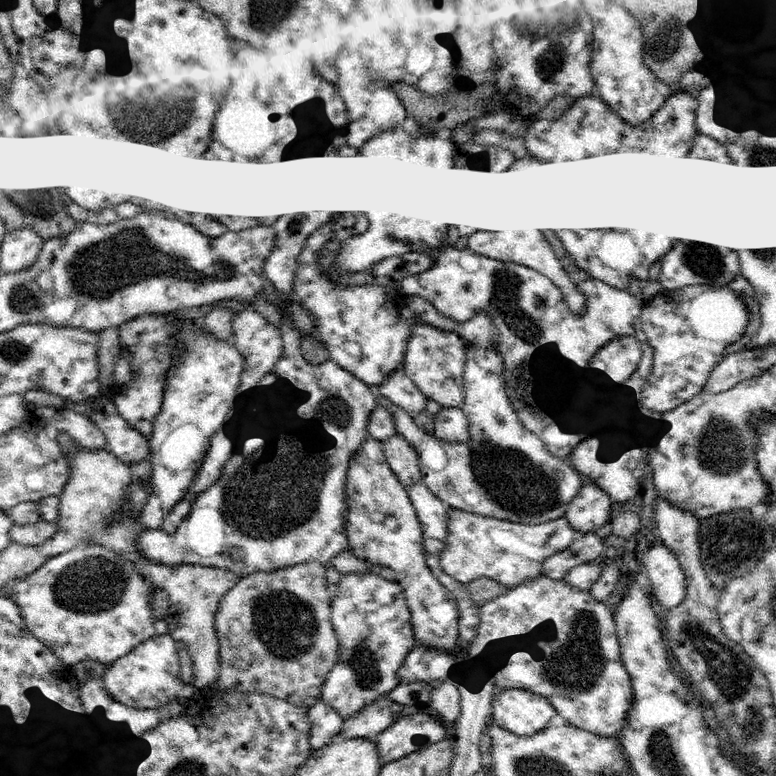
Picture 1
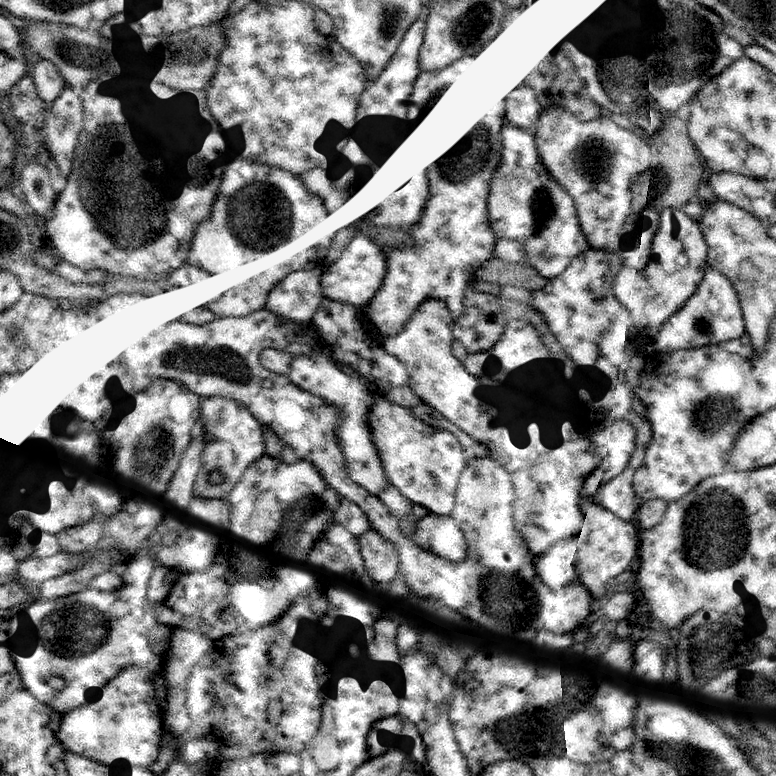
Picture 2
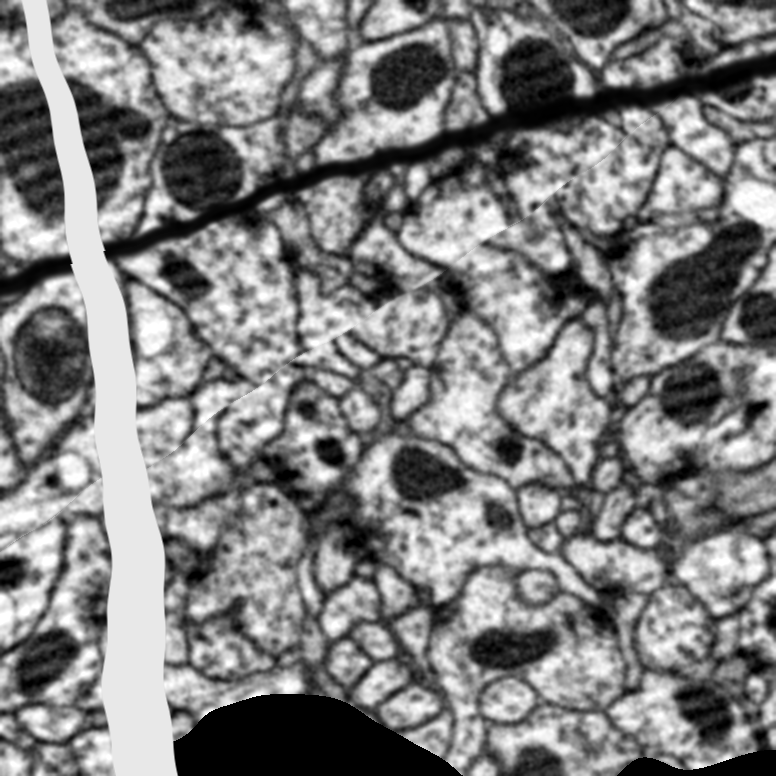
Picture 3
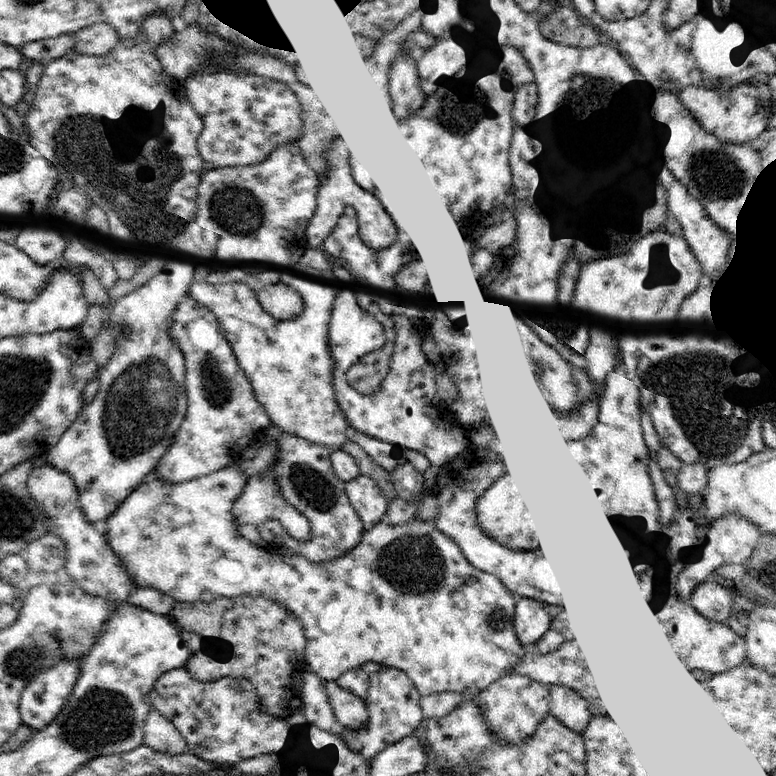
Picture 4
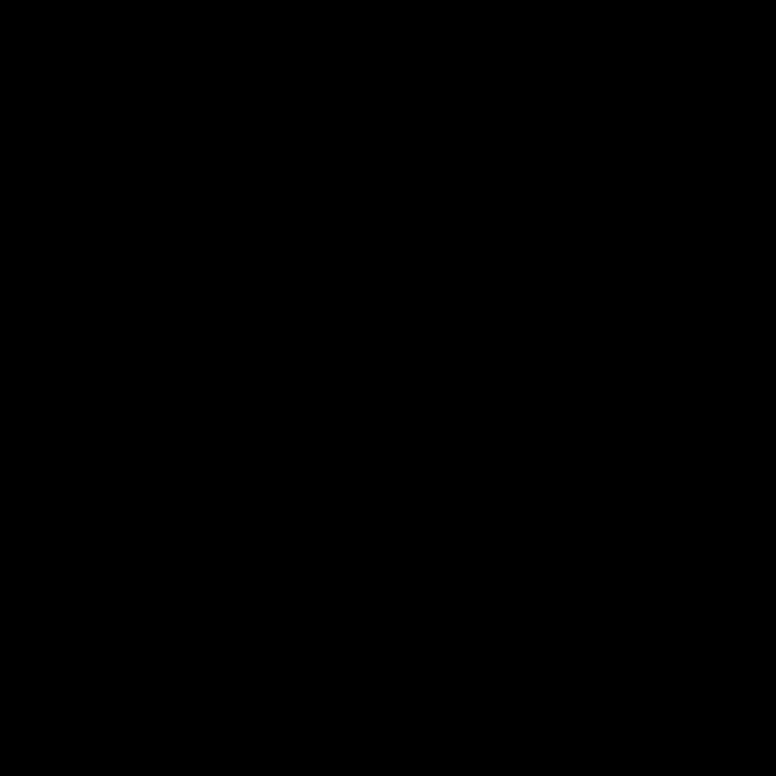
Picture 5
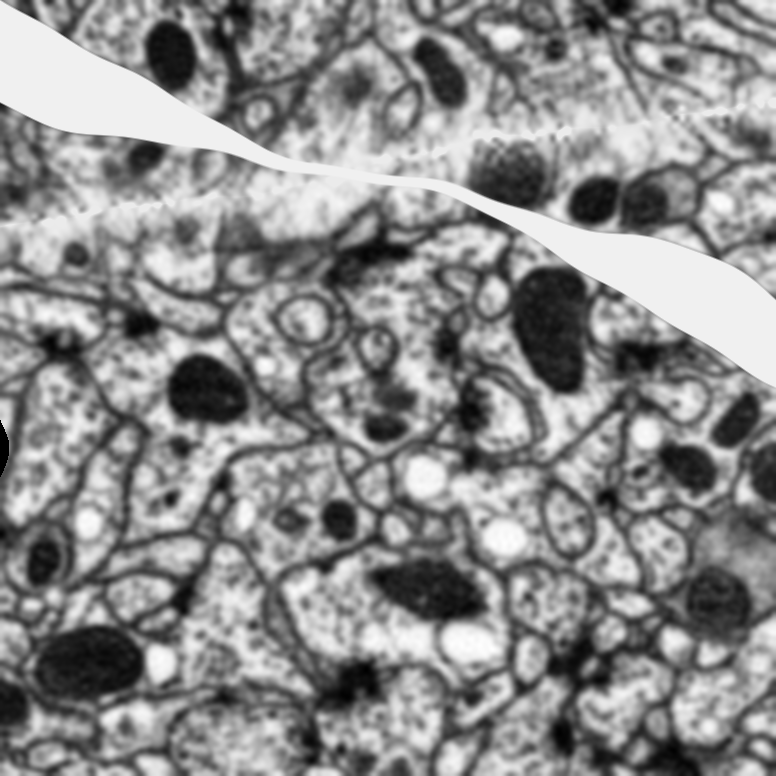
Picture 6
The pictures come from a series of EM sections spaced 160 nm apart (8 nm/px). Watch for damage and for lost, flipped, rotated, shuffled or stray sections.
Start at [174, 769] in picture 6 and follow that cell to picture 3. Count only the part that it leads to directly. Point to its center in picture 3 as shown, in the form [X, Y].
[174, 647]

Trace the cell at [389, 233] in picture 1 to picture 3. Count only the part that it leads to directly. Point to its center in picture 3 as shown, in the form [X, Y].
[529, 310]

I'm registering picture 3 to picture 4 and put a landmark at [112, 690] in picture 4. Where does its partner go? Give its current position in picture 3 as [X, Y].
[70, 620]

